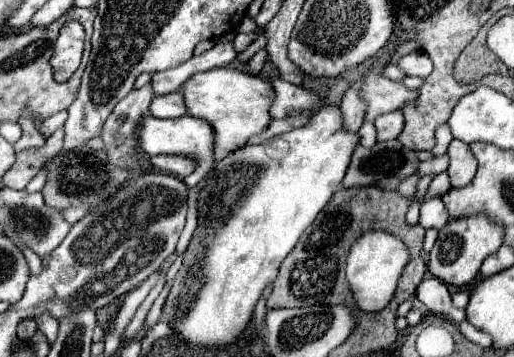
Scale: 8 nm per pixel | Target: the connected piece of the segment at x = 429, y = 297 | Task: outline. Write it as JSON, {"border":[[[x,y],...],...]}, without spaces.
{"border":[[[427,277],[421,281],[421,285],[417,287],[417,295],[415,295],[429,313],[437,315],[437,317],[445,317],[447,321],[459,325],[461,321],[465,321],[465,311],[455,309],[451,303],[451,295],[445,287],[443,281],[439,281],[437,277]]]}

